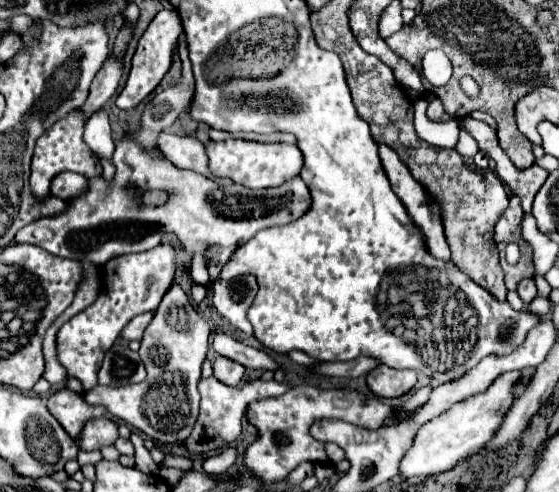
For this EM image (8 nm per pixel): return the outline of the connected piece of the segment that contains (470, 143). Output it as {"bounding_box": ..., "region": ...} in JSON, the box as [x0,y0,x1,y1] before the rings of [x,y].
{"bounding_box":[457,118,479,156],"region":[[[464,118],[457,119],[460,126],[459,146],[457,146],[457,152],[463,154],[463,156],[469,156],[469,148],[479,148],[479,146],[477,146],[477,140],[461,127],[463,120]]]}

